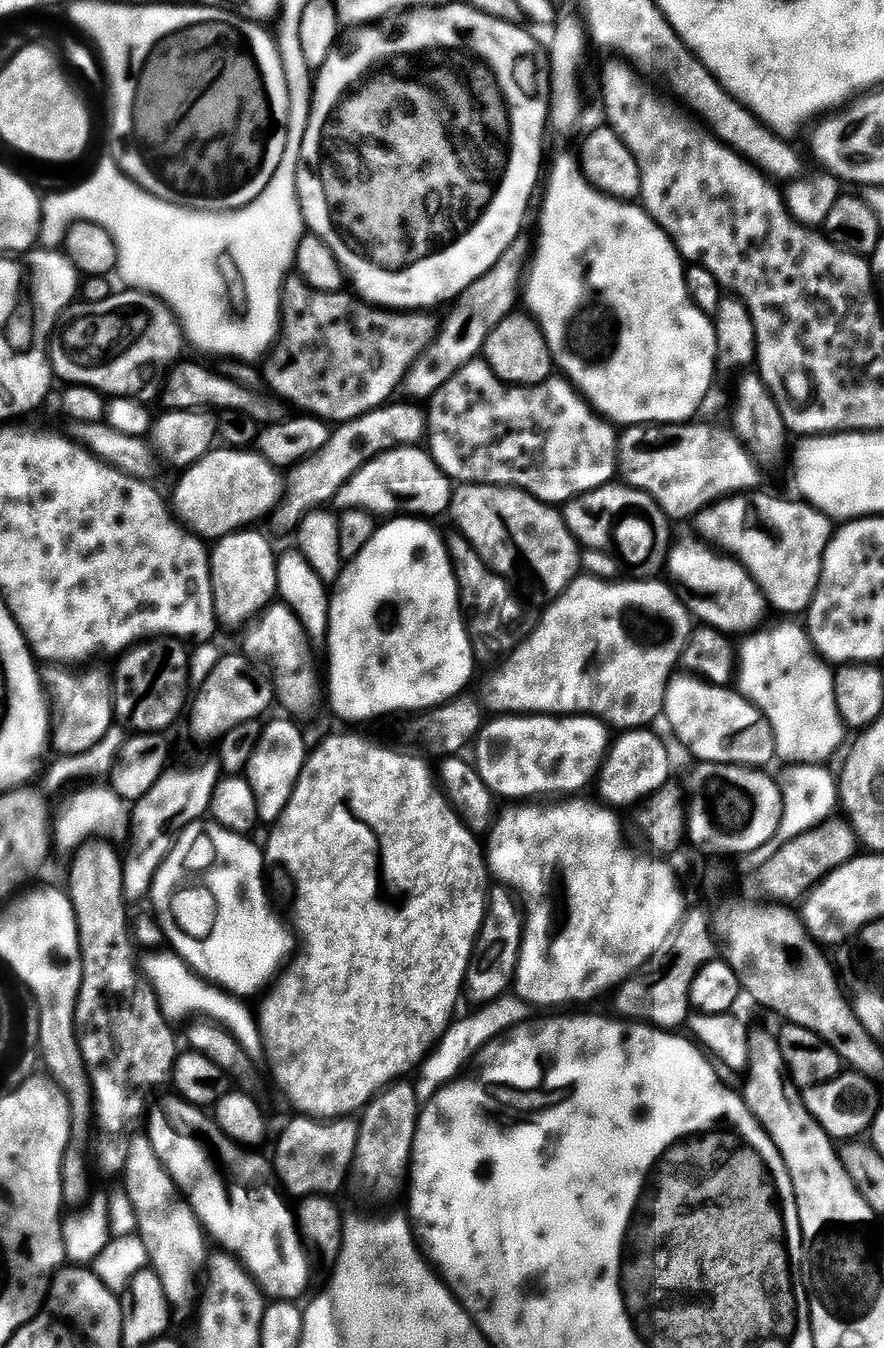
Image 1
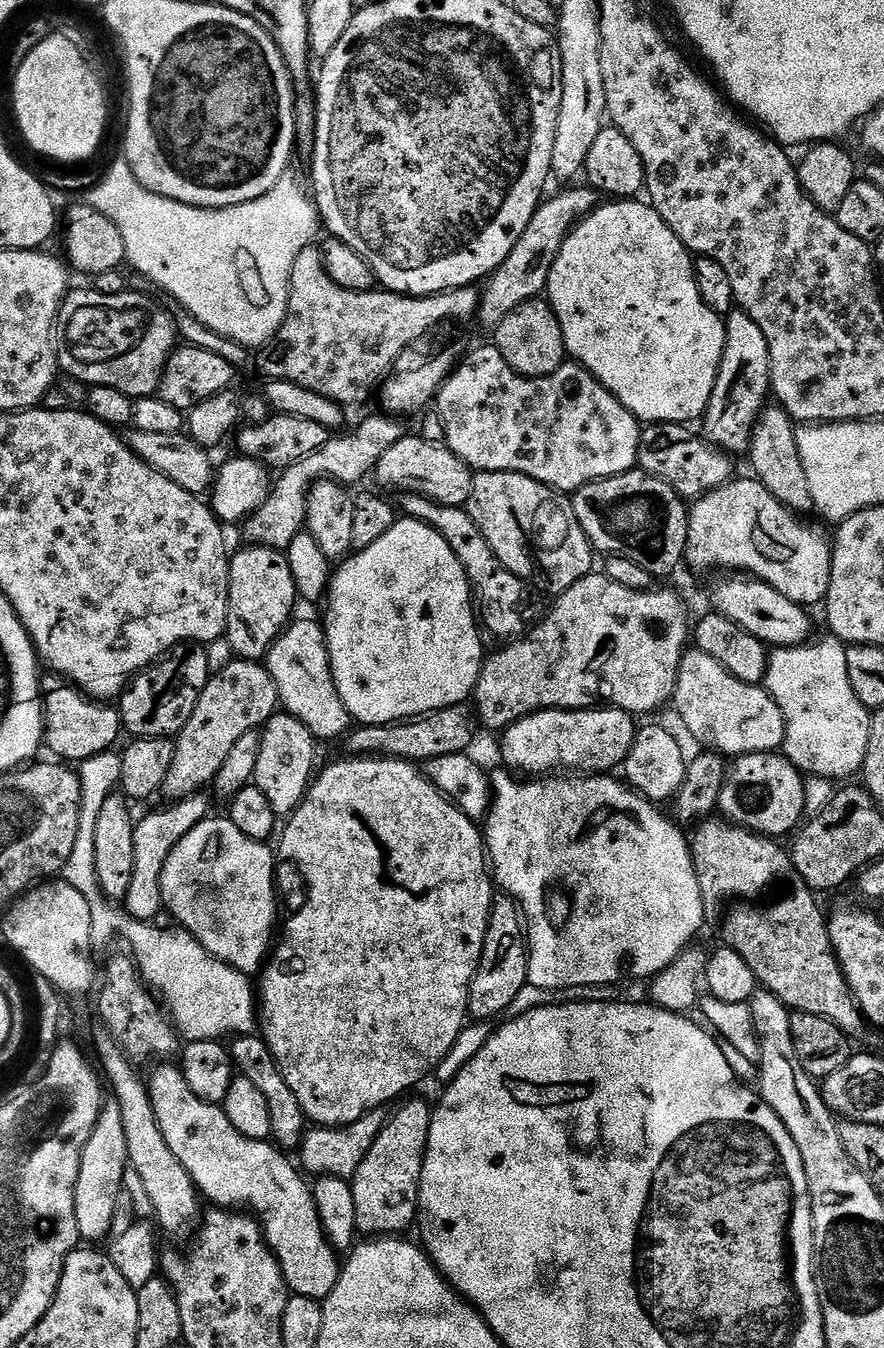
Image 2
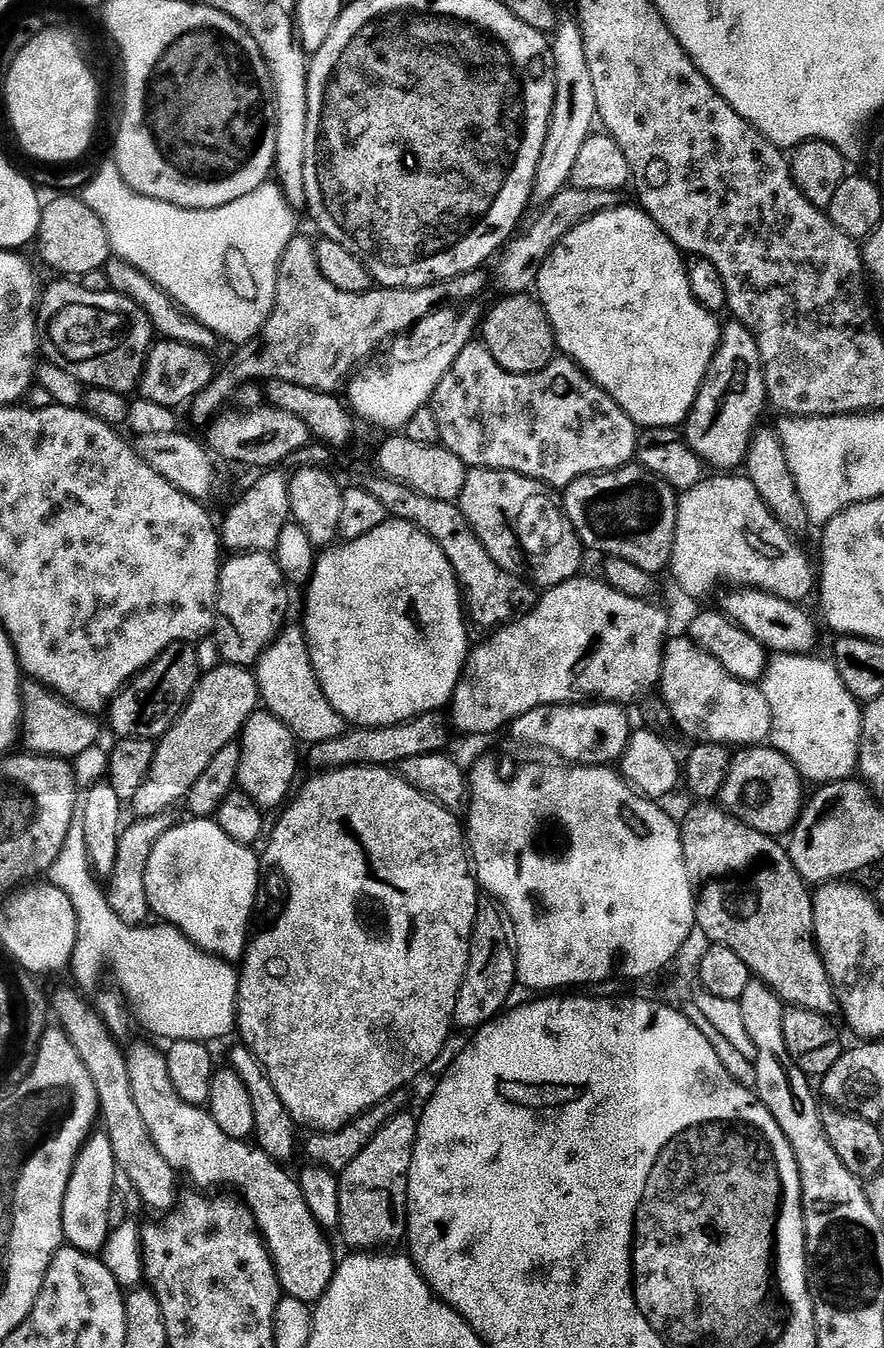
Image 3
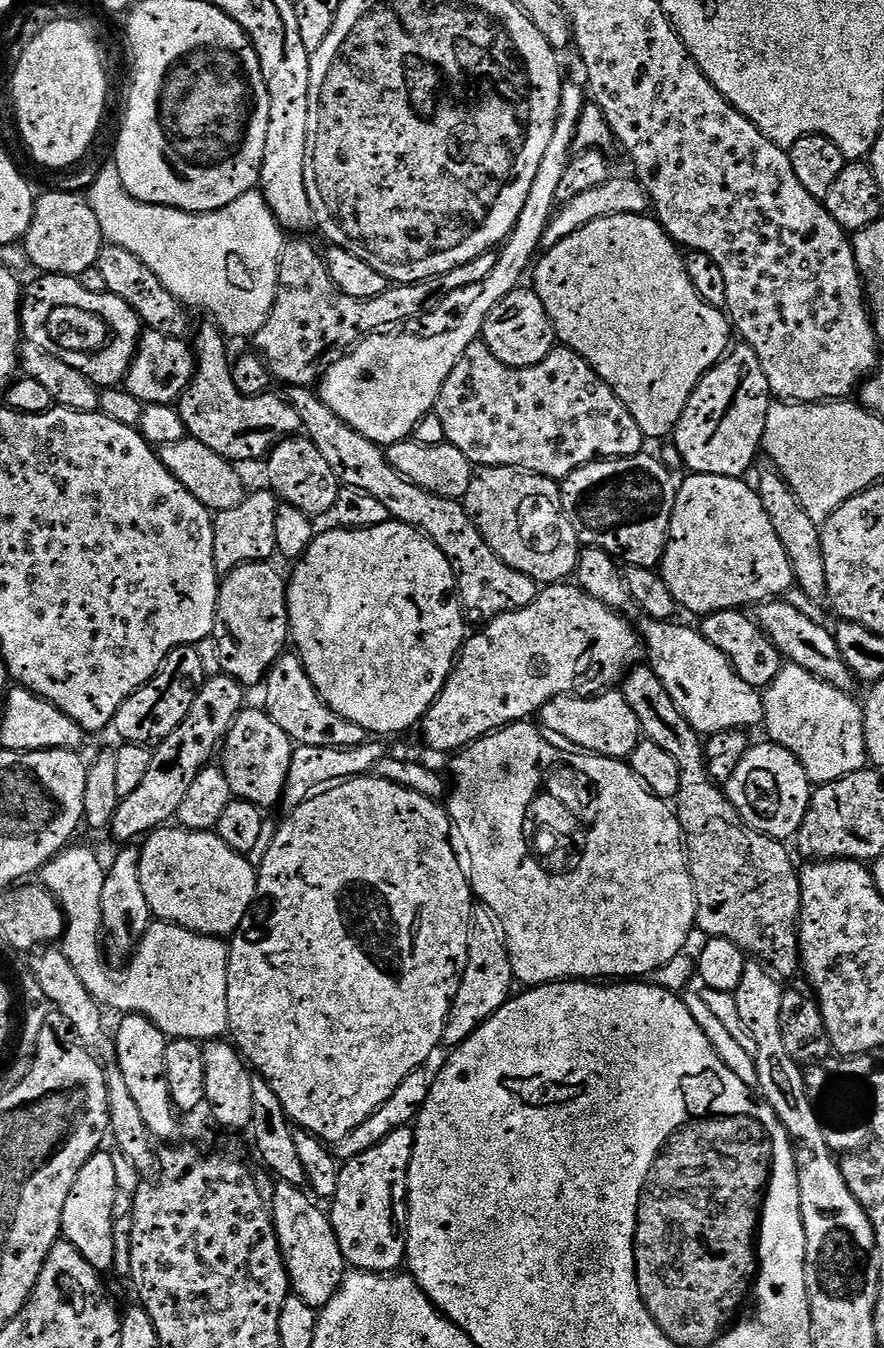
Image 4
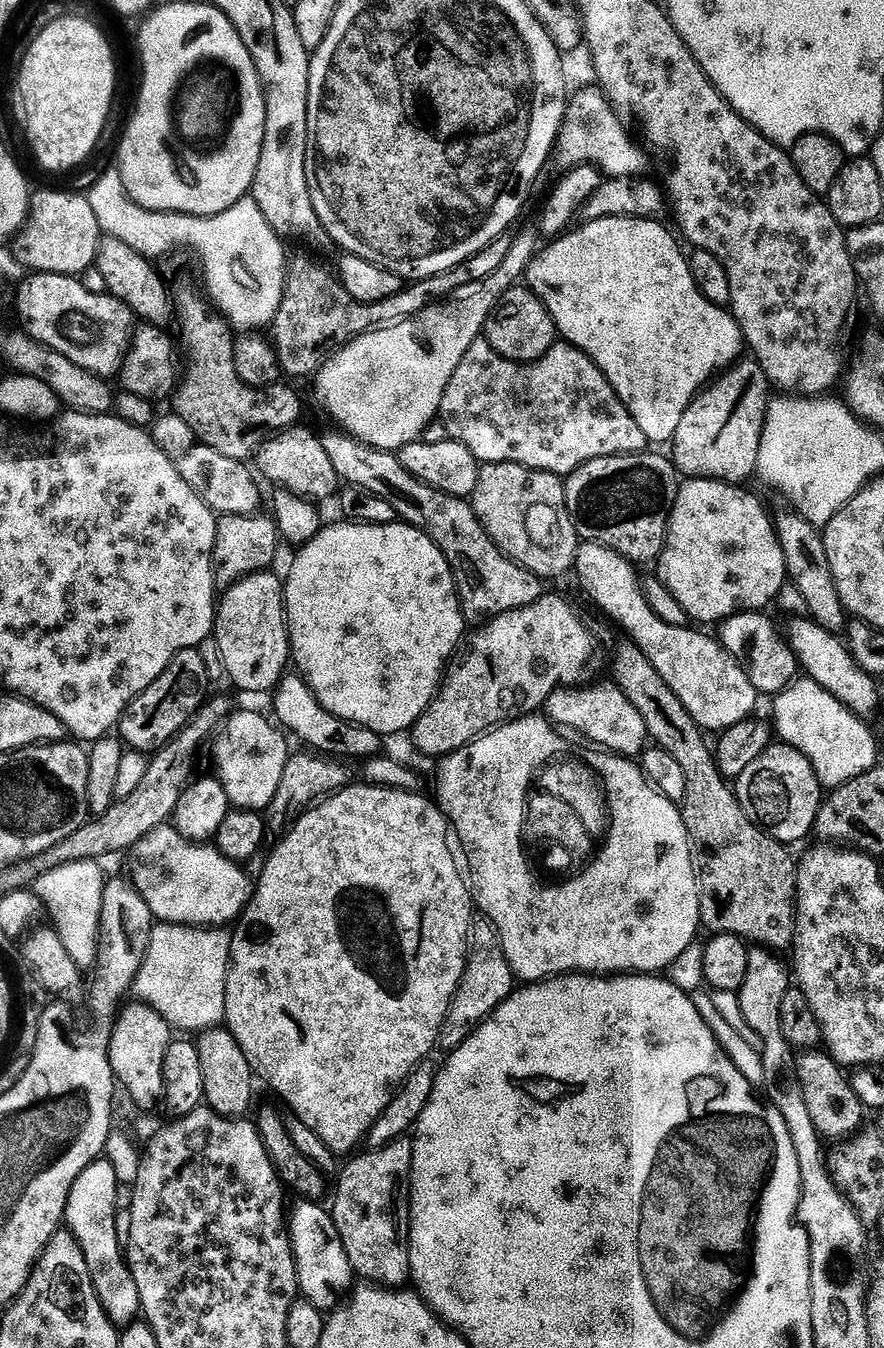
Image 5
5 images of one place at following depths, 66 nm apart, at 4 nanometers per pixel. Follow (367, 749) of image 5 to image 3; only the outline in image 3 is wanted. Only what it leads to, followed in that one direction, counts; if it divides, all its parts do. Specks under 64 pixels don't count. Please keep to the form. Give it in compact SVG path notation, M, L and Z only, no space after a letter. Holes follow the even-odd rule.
M299 627L291 628L281 632L275 643L259 657L255 673L260 684L263 707L278 717L292 731L297 741L304 743L305 740L308 746L341 740L349 735L350 725L342 719L338 710L334 710L334 706L330 706L316 677L303 631Z

